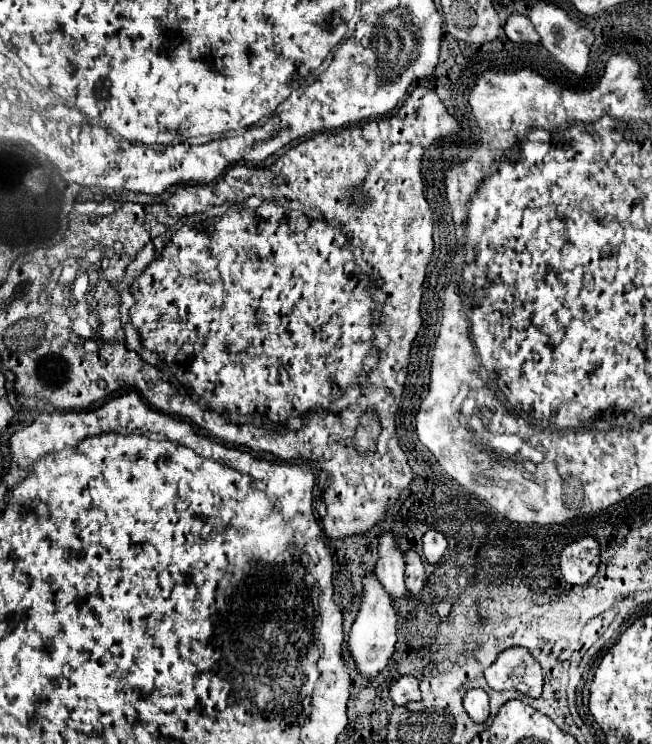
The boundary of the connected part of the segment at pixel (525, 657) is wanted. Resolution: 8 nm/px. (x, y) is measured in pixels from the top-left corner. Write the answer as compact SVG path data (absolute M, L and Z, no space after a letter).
M524 647L504 649L486 669L486 681L496 691L516 689L530 697L540 697L542 693L542 669Z

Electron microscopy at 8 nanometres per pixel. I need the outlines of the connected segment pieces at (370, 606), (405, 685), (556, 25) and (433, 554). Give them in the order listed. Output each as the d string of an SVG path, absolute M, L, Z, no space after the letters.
M366 573L362 605L360 605L358 617L352 625L350 641L348 641L350 655L354 657L356 667L366 677L374 677L376 673L380 673L388 665L388 659L394 653L394 643L396 643L396 611L392 607L392 599L390 599L388 591L382 587L382 583L378 583L376 575Z
M412 675L400 677L392 687L390 687L390 697L396 705L406 705L410 701L420 701L420 687L418 679Z
M538 3L532 7L530 11L530 21L534 23L534 29L540 35L542 45L572 73L576 75L584 75L586 67L588 67L588 55L590 55L590 47L594 43L594 33L588 31L586 27L574 23L564 9L552 5L552 3Z
M428 529L424 533L422 541L424 541L424 557L430 563L436 563L442 557L442 553L446 551L446 547L448 547L446 537L440 531L436 531L436 529Z

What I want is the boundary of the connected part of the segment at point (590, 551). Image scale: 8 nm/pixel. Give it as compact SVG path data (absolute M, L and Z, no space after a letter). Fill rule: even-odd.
M582 537L566 545L560 553L562 577L572 585L584 585L596 575L600 563L600 547L594 537Z

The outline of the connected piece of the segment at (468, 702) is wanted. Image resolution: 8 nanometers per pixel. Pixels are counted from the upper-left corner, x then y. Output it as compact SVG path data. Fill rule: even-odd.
M470 689L464 695L464 709L476 723L484 723L488 719L488 695L484 689Z

